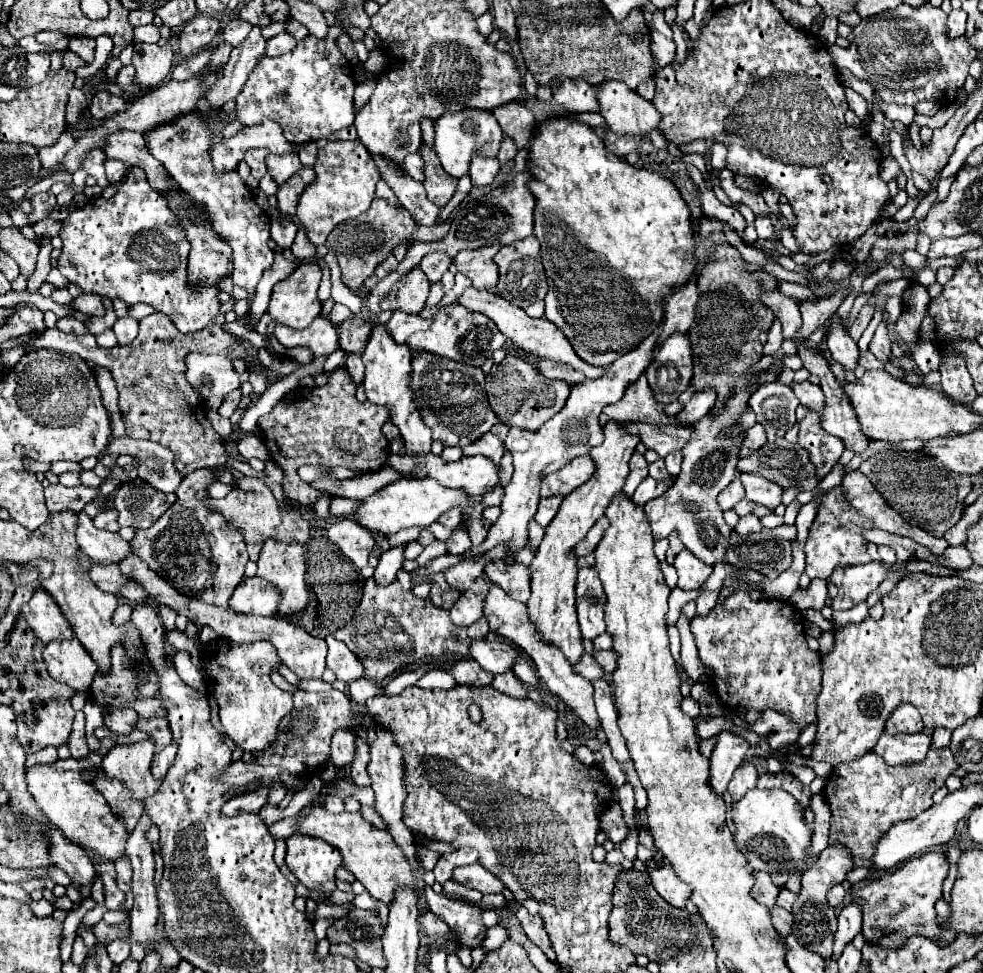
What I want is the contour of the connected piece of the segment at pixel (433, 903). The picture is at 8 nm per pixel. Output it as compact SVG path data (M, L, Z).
M429 885L423 889L425 901L433 913L437 913L451 927L459 943L467 947L477 947L483 939L485 925L481 923L481 907L475 903L465 903L461 899L449 899L437 895Z

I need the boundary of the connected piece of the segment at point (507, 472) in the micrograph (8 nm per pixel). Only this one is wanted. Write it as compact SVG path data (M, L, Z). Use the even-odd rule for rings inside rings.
M505 449L499 468L499 476L501 479L502 486L506 486L512 478L514 472L512 462L513 459L511 453L507 449Z

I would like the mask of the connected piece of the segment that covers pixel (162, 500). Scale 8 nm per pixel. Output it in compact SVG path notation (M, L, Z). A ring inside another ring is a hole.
M141 477L133 481L123 481L115 493L115 509L119 513L117 521L121 527L147 529L171 503L175 503L175 493L161 493L151 487Z

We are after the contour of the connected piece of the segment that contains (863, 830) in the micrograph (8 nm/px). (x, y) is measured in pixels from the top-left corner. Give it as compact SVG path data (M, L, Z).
M947 747L929 751L921 763L911 763L911 765L893 765L891 767L883 759L879 759L879 755L875 755L873 751L859 757L859 759L853 759L849 763L835 765L831 775L827 777L825 789L821 793L827 801L827 805L831 807L829 843L831 845L843 845L853 855L861 855L863 859L869 859L871 847L875 845L875 839L879 839L879 835L883 835L883 831L887 831L887 827L891 827L893 823L903 821L903 819L913 819L915 815L919 815L927 807L931 807L933 805L933 801L931 801L933 793L945 785L945 779L955 769L957 769L957 763L953 759L953 753Z

